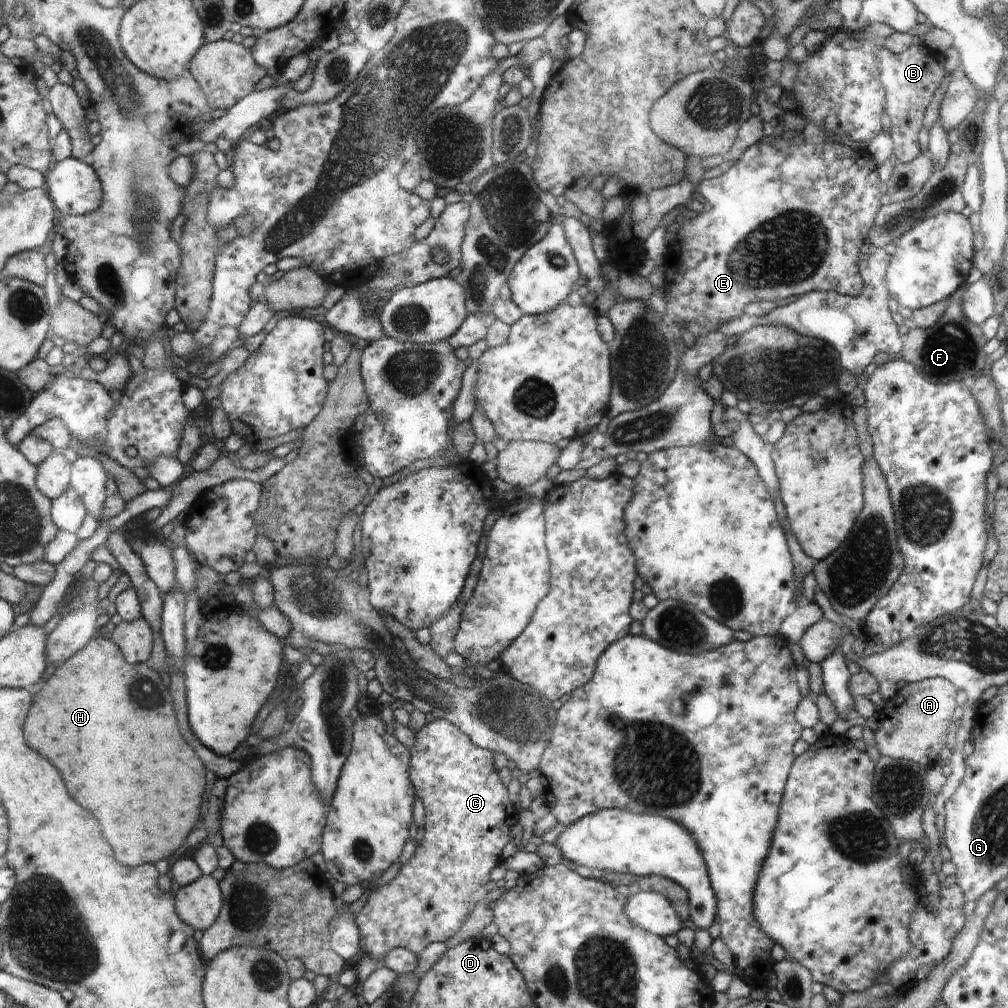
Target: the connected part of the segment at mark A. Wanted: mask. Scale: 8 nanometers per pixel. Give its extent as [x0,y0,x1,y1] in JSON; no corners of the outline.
[875,677,956,768]

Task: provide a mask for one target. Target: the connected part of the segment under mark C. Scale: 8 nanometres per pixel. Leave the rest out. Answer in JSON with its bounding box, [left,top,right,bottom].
[355,719,520,963]

